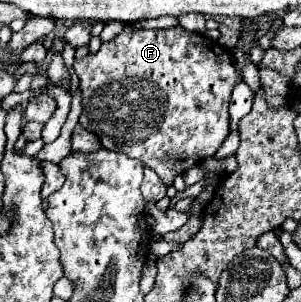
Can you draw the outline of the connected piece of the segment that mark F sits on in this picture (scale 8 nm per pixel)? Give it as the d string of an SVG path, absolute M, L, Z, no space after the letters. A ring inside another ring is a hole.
M124 25L124 29L112 41L102 43L102 47L100 47L100 51L96 55L86 55L84 59L76 59L74 61L74 69L76 69L78 77L80 77L80 89L82 89L80 125L84 129L88 129L90 133L94 133L104 149L110 149L110 151L116 151L116 153L124 153L124 155L144 163L144 167L150 167L152 171L156 171L158 177L164 181L164 185L172 185L176 175L186 173L190 167L196 167L200 161L204 161L206 157L214 155L220 149L222 141L228 137L228 123L230 123L228 103L230 103L232 89L238 83L238 75L236 75L236 69L234 69L234 61L232 61L230 49L224 49L216 41L212 43L206 35L188 33L180 25L174 27L174 29L134 29L132 25Z

